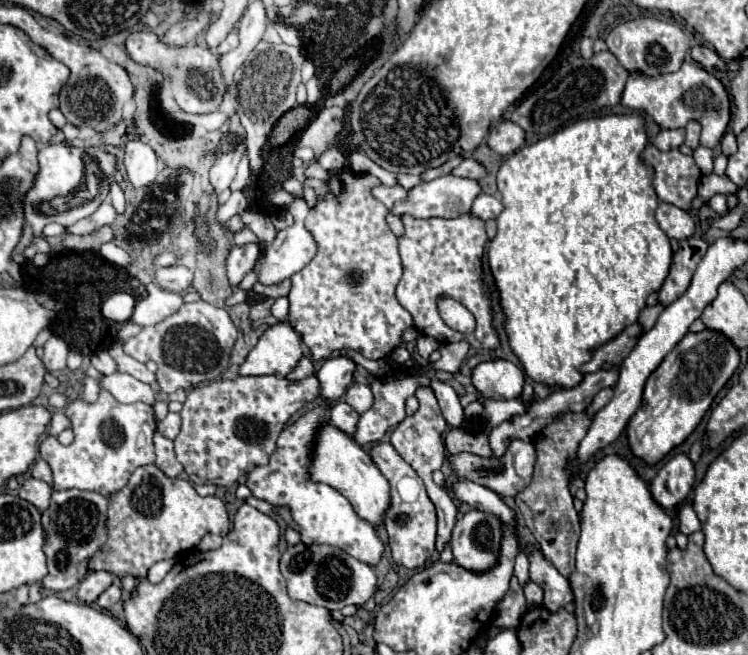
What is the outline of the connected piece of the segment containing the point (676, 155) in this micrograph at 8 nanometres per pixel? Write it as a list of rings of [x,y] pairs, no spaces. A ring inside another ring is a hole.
[[[648,145],[644,151],[644,163],[652,165],[656,175],[654,175],[654,189],[660,197],[660,201],[670,203],[678,209],[690,211],[692,209],[692,201],[698,195],[698,181],[700,181],[700,169],[694,163],[694,159],[690,155],[682,155],[678,149],[672,151],[658,151],[654,145]]]

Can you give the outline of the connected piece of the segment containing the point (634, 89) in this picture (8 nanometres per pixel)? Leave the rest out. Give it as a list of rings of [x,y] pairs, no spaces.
[[[684,61],[678,73],[664,73],[648,77],[644,73],[630,73],[622,93],[622,105],[650,115],[662,129],[686,127],[688,121],[698,121],[702,127],[700,145],[713,149],[722,141],[730,123],[730,95],[726,87],[698,63]]]

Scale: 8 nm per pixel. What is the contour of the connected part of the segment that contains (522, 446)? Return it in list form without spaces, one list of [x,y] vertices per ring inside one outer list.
[[[514,439],[502,457],[480,457],[474,453],[456,453],[456,455],[448,457],[450,469],[458,481],[478,483],[482,487],[488,487],[488,489],[504,495],[504,499],[514,499],[530,483],[532,471],[534,471],[534,461],[536,461],[536,451],[534,451],[532,443],[520,441],[520,439]]]

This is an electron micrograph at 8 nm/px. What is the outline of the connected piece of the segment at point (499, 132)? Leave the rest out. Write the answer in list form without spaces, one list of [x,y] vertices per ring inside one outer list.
[[[498,121],[488,135],[488,147],[506,157],[512,155],[516,149],[520,149],[524,145],[524,131],[520,131],[520,127],[516,127],[516,123],[512,121]]]

